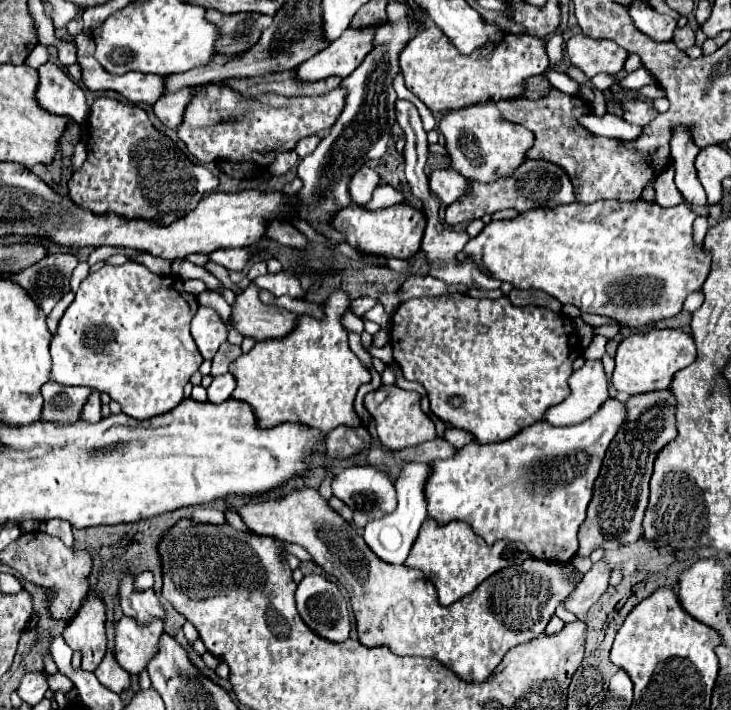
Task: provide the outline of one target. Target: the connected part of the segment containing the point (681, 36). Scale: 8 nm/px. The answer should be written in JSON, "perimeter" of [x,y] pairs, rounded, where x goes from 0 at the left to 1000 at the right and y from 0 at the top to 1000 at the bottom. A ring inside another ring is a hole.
{"perimeter":[[[936,37],[936,39],[925,39],[925,42],[922,42],[919,59],[922,59],[930,70],[938,70],[938,68],[944,68],[944,65],[952,62],[952,54],[949,54],[949,45],[947,45],[941,37]]]}

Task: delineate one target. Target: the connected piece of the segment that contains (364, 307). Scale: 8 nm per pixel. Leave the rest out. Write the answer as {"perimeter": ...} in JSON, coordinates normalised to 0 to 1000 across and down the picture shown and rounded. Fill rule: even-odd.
{"perimeter":[[[495,417],[492,420],[487,420],[487,423],[482,423],[482,439],[491,446],[501,441],[503,437],[510,434],[514,428],[514,423],[503,418],[503,417]]]}

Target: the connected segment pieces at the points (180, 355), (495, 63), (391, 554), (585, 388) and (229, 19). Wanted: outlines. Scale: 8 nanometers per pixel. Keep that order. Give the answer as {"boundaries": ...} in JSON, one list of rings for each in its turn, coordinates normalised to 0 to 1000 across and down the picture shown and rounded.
{"boundaries":[[[[181,366],[167,375],[145,372],[134,383],[120,386],[120,392],[109,400],[101,425],[88,439],[77,470],[71,473],[68,538],[93,544],[120,544],[131,552],[145,552],[167,572],[170,583],[186,592],[200,592],[224,583],[252,563],[249,549],[279,507],[260,470],[260,451],[268,437],[268,417],[257,414],[249,406],[249,394],[244,411],[241,389],[208,386],[197,372]]],[[[585,31],[547,76],[547,99],[553,104],[555,124],[591,158],[602,161],[670,138],[681,144],[711,135],[720,113],[744,104],[747,96],[750,76],[741,54],[692,45],[681,59],[654,68],[646,76],[629,76],[594,31]]],[[[555,651],[547,670],[542,673],[542,693],[544,693],[544,715],[512,735],[503,735],[498,744],[498,761],[506,769],[506,775],[531,794],[553,794],[569,755],[575,746],[575,738],[583,730],[583,699],[580,685],[583,673],[588,670],[591,654],[575,654],[575,651]]],[[[802,507],[793,521],[780,530],[782,555],[763,572],[747,577],[744,592],[755,600],[791,597],[807,589],[834,558],[832,532],[824,507]]],[[[287,14],[287,17],[290,17],[287,31],[293,31],[298,39],[304,39],[304,56],[298,59],[298,68],[295,68],[298,76],[328,76],[328,73],[339,70],[342,65],[347,65],[353,59],[358,42],[367,34],[372,34],[369,23],[361,23],[353,17],[328,17],[328,20],[304,20],[301,14]]]]}

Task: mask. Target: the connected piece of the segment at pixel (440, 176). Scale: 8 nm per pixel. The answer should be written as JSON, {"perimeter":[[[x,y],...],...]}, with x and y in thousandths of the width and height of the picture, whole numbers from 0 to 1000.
{"perimeter":[[[610,237],[610,239],[594,239],[585,251],[588,270],[605,285],[605,287],[618,287],[624,285],[635,268],[637,268],[637,251],[629,248],[624,239]]]}

